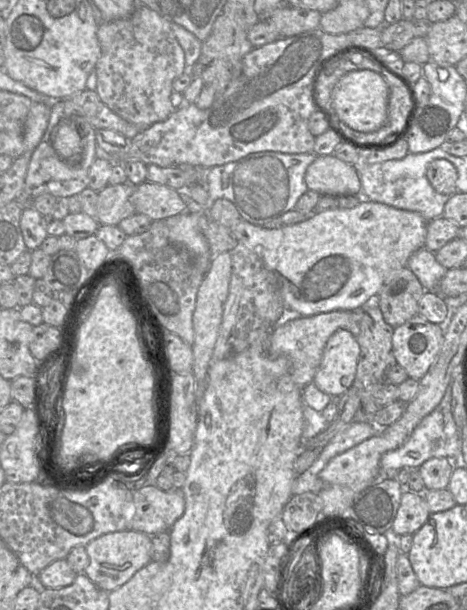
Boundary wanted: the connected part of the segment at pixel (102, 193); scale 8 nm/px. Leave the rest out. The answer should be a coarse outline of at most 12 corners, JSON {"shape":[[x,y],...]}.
{"shape":[[130,183],[98,192],[99,225],[115,225],[136,213]]}

